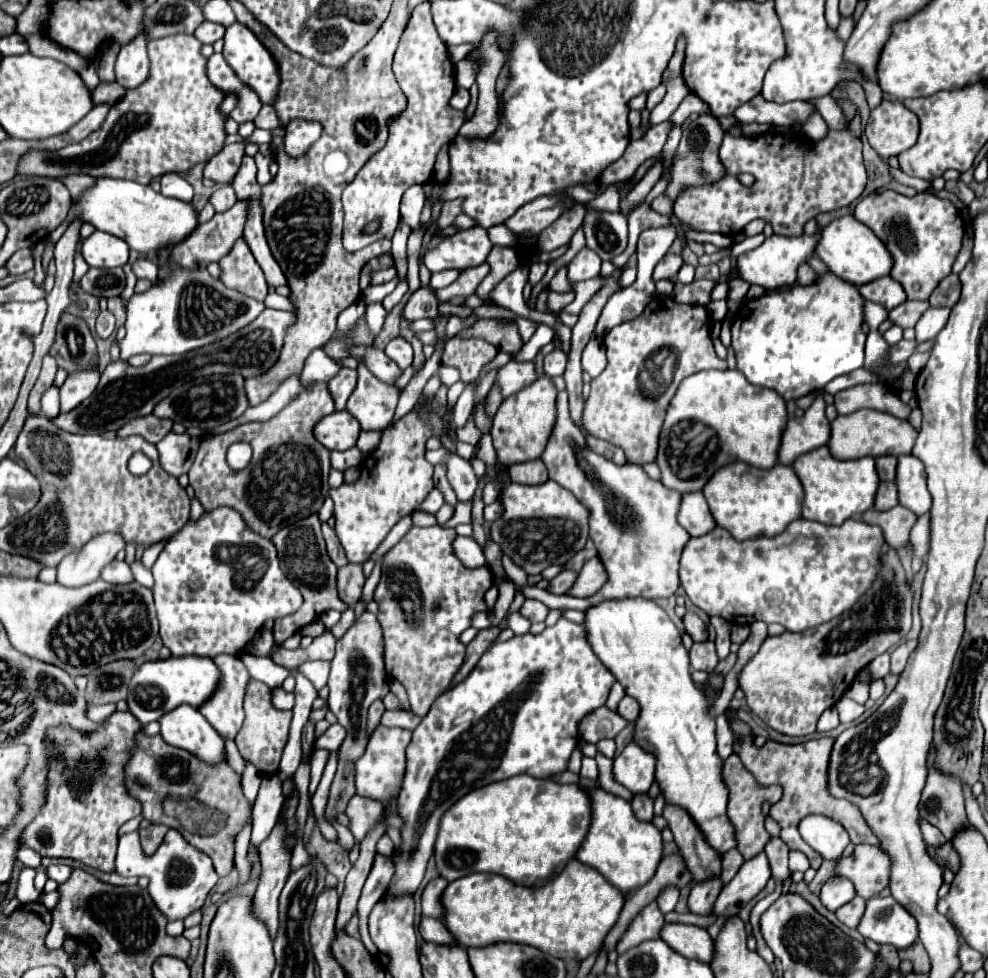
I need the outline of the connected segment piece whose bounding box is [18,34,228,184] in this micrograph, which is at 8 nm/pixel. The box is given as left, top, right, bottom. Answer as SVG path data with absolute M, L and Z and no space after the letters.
M172 34L172 36L148 40L148 56L152 62L150 78L142 86L128 90L126 96L110 108L108 118L104 120L104 126L100 126L100 130L92 132L82 142L70 144L62 150L56 150L50 154L48 152L26 154L20 160L18 172L34 174L34 176L50 176L50 178L82 172L94 178L110 176L110 178L134 180L138 184L150 184L152 180L168 172L186 174L198 162L210 160L224 146L224 140L226 140L224 122L228 116L218 112L218 106L224 100L224 94L218 88L214 88L206 76L206 58L200 54L200 46L202 44L192 34Z

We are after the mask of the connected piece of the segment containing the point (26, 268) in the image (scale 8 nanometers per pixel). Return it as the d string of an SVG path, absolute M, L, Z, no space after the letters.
M28 248L18 250L18 252L8 260L6 268L8 268L10 274L14 274L14 276L20 276L20 274L30 272L30 270L34 268L34 256L32 256L32 252L30 252Z

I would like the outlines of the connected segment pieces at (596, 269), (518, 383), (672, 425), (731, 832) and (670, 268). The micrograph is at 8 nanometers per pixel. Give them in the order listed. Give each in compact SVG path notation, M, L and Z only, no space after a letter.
M582 248L574 260L568 264L568 280L570 284L578 282L578 280L590 280L590 278L596 278L600 274L600 256L590 250L590 248Z
M512 360L512 362L508 362L506 366L500 368L496 382L502 388L504 398L508 398L508 396L520 392L522 388L530 386L536 378L538 378L538 370L536 370L534 362L516 362L516 360Z
M704 370L684 378L668 404L666 418L660 432L660 446L656 464L660 468L660 482L680 494L702 490L710 476L724 464L742 460L756 468L772 468L778 460L778 446L786 426L786 404L774 390L752 386L740 370Z
M626 598L626 600L608 600L600 606L594 606L586 612L588 642L594 654L608 666L608 670L616 676L616 680L624 686L626 694L638 700L640 714L634 722L634 736L632 740L656 756L656 776L654 780L664 794L666 804L680 806L686 810L696 826L702 830L704 838L712 848L722 856L728 850L736 848L736 830L726 816L728 804L728 786L722 778L724 760L720 760L716 752L716 722L710 714L712 700L692 682L690 678L690 660L688 652L682 646L682 634L668 618L668 614L654 602L644 598Z
M668 252L668 254L658 262L658 266L656 266L656 270L654 270L654 280L662 280L662 278L666 278L666 280L674 280L682 264L684 264L682 254Z

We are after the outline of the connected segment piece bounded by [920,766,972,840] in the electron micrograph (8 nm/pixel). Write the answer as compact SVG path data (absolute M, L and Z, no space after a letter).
M932 766L920 800L920 814L924 820L934 824L946 836L946 840L952 840L958 828L972 826L964 810L960 782L956 782L952 776L940 774Z

